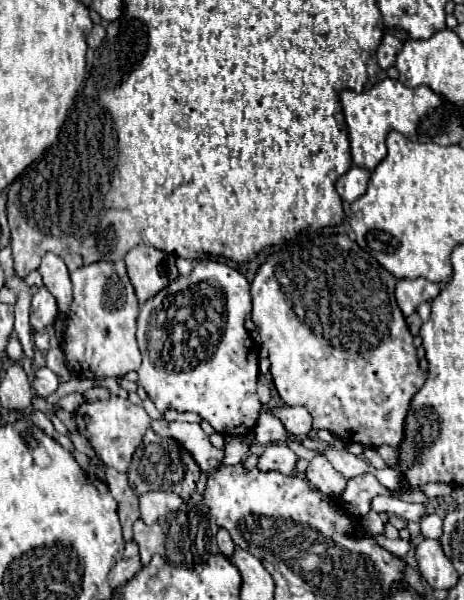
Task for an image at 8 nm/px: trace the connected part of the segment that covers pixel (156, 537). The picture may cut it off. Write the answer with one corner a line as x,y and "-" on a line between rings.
141,519
135,521
133,525
133,541
139,545
139,553
141,553
141,563
147,565
147,561
159,553
163,555
165,553
165,533
161,529
159,523
153,523
153,525
145,525

